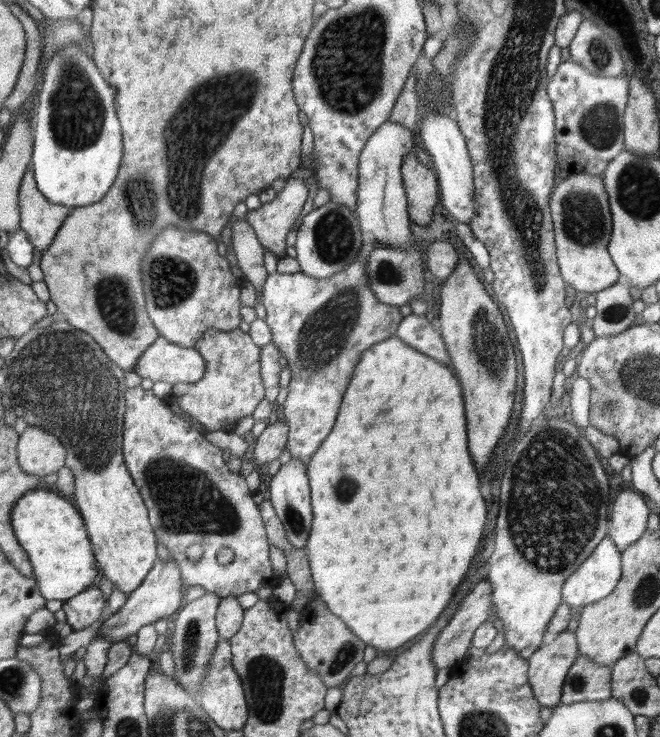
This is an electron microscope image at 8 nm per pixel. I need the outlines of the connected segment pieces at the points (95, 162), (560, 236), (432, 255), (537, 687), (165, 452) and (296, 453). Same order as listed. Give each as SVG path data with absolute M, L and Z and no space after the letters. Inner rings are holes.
M78 45L52 53L43 82L32 125L31 162L38 190L54 204L88 207L103 199L122 161L122 128L114 110L114 90Z
M571 172L554 188L550 210L554 220L557 263L562 278L568 284L578 292L596 293L622 280L609 255L613 223L601 175Z
M433 240L426 247L426 268L439 280L446 280L458 264L460 253L442 240Z
M565 631L529 656L528 682L541 707L553 709L561 704L565 676L579 655L575 635Z
M141 385L127 388L125 392L122 448L124 464L146 505L155 539L169 550L170 557L180 568L186 588L201 586L208 593L224 599L280 584L281 577L274 574L270 563L270 546L260 507L252 499L254 492L248 489L245 477L229 469L228 463L222 459L223 450L220 447L210 443L205 435L174 413L164 399L156 397L152 390L145 390ZM192 544L200 544L204 548L201 559L195 564L186 557L186 550ZM222 548L230 548L234 552L234 559L228 566L218 564L216 554Z
M357 256L344 270L330 278L312 279L302 272L276 272L269 274L263 284L262 303L267 312L265 321L271 330L272 343L284 354L291 368L288 394L283 404L285 423L289 428L285 449L290 452L291 458L306 465L336 422L343 394L352 378L354 366L360 362L360 355L372 345L394 336L403 319L399 307L384 304L374 296L368 284L366 267L367 261L364 263Z

